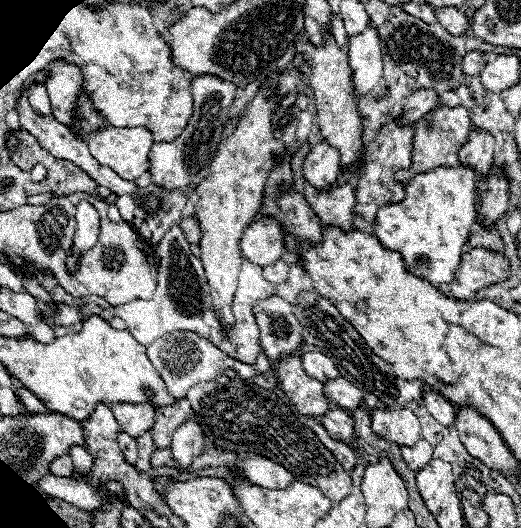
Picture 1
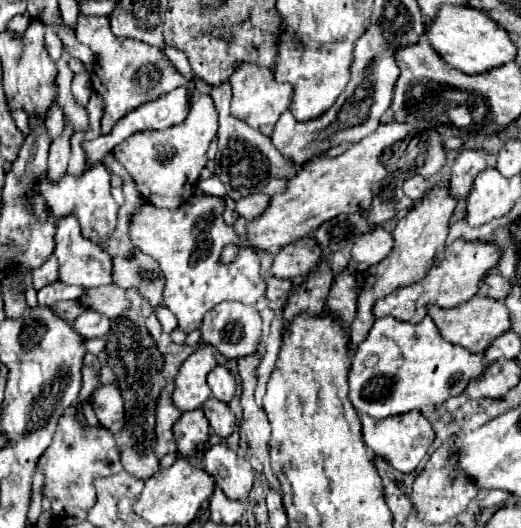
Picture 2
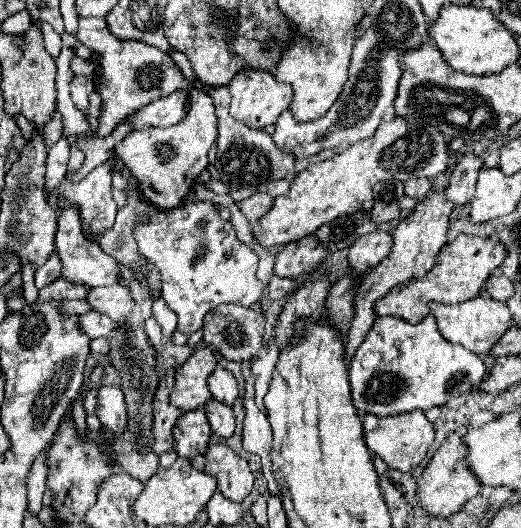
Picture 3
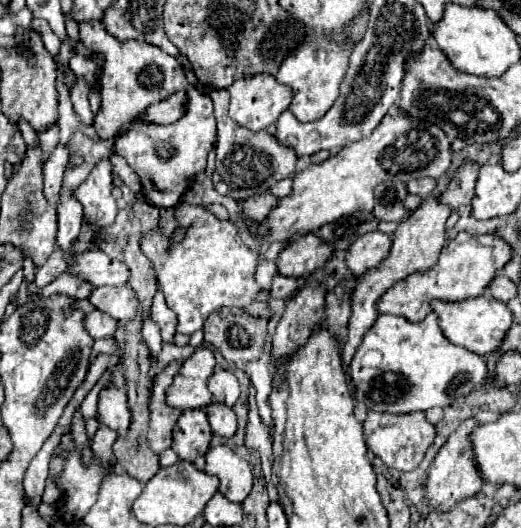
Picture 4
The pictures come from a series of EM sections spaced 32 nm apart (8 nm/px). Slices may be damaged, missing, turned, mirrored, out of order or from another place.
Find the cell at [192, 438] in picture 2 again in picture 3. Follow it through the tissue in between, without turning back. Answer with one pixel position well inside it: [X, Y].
[192, 432]

